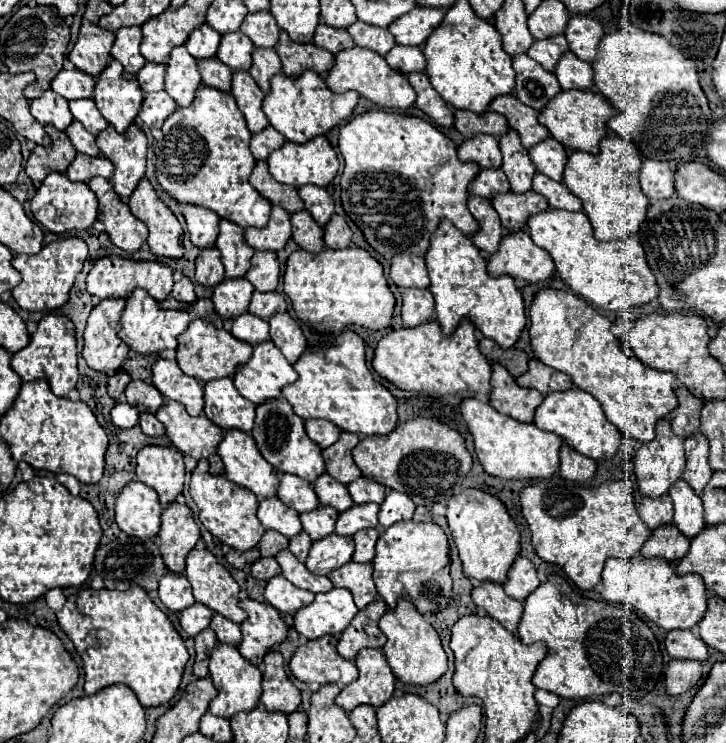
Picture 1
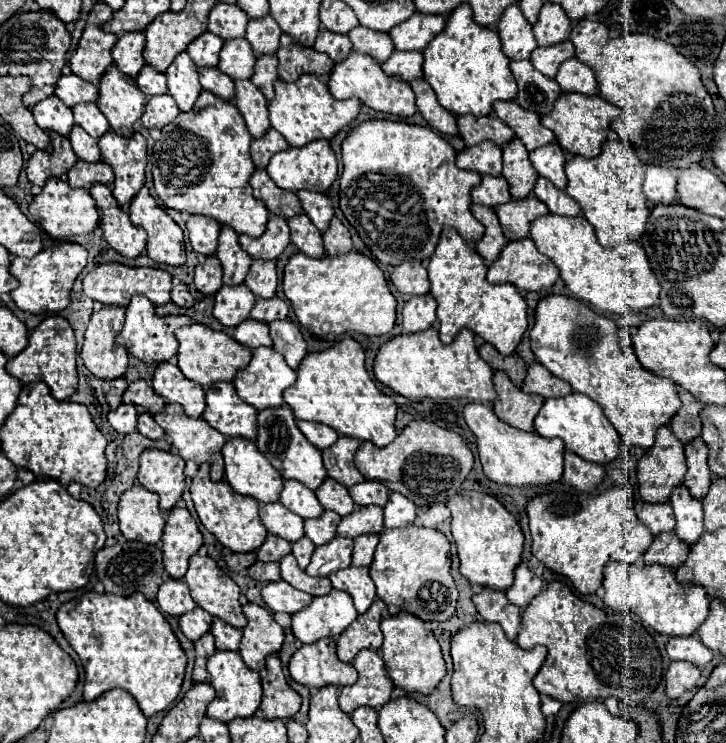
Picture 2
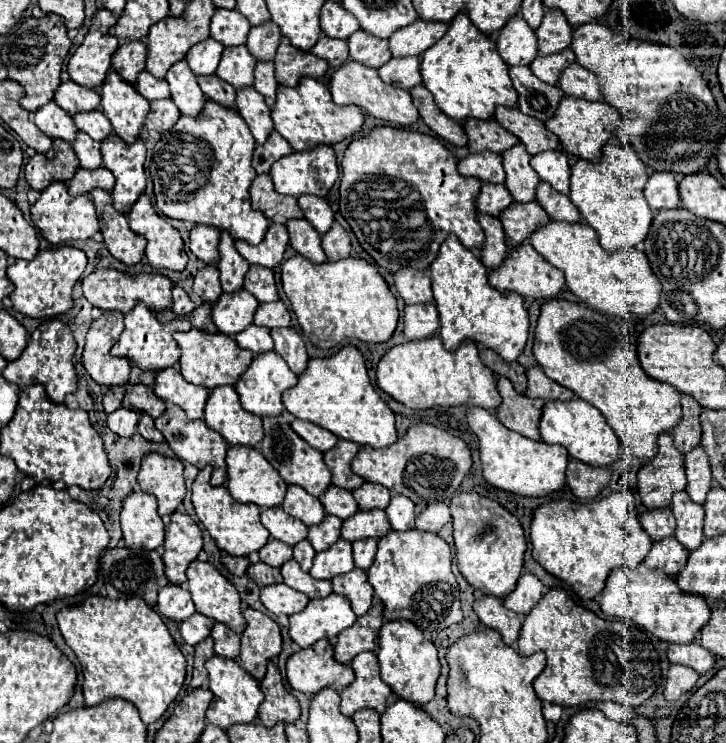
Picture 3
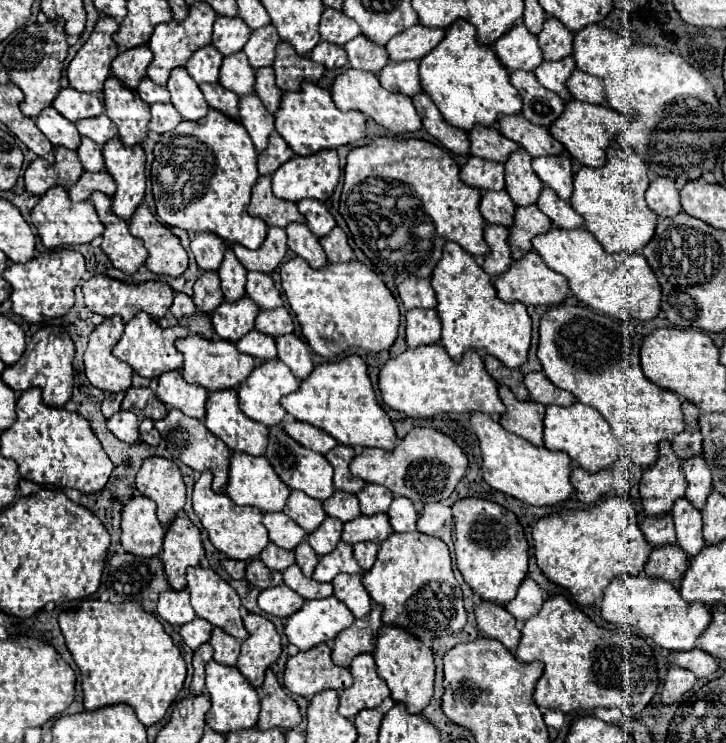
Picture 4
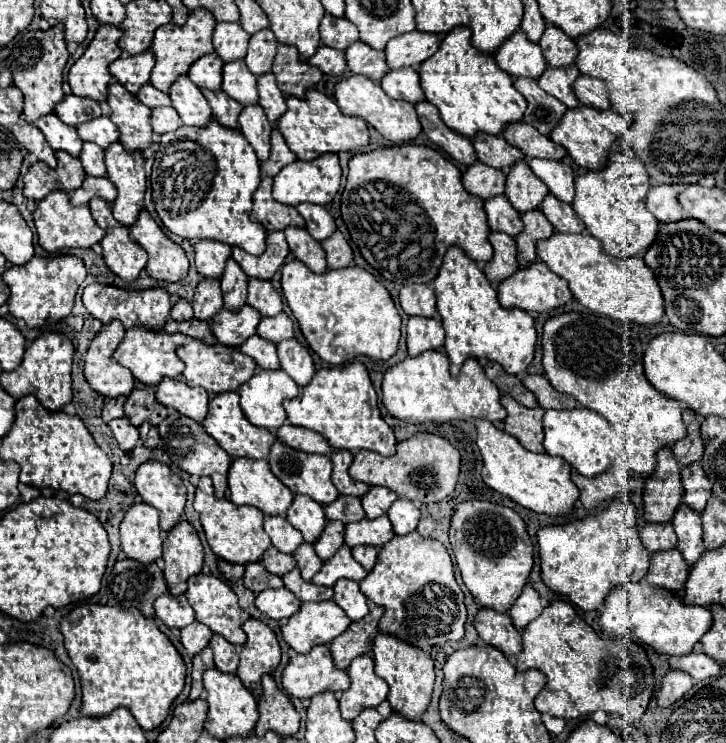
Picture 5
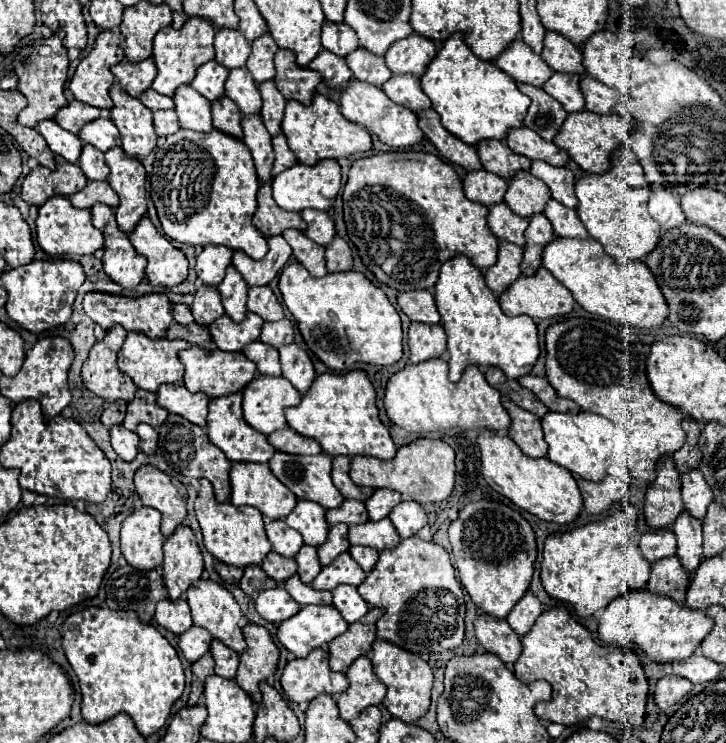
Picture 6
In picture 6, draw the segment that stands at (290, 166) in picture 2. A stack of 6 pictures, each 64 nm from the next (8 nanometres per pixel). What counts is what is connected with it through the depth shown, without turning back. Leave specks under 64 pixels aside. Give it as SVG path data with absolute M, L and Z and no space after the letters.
M322 160L316 166L304 166L296 164L288 168L286 172L274 176L272 180L272 190L274 190L274 200L280 208L286 208L288 212L302 212L306 208L314 210L330 210L336 194L340 190L340 164L336 160Z

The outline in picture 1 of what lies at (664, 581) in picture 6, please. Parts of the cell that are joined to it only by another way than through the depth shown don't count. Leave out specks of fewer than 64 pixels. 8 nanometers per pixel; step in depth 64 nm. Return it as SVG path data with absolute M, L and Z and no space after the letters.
M668 526L652 532L640 554L644 558L662 558L666 562L678 562L688 554L688 548L690 540L684 538L684 534L680 534L676 526Z

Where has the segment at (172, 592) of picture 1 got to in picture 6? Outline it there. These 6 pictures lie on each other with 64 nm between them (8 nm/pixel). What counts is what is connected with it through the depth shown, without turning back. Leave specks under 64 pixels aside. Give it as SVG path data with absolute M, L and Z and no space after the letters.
M162 600L156 604L156 614L154 620L158 626L174 632L176 636L186 632L192 626L192 618L190 618L190 608L186 604L186 600Z

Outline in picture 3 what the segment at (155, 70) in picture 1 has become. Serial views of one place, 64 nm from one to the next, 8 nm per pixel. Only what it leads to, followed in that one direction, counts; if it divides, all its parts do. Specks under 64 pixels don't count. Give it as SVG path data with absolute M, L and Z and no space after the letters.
M146 70L138 76L136 90L138 90L146 100L150 100L150 102L152 102L152 100L164 100L164 98L170 98L168 82L166 82L166 80L152 78Z

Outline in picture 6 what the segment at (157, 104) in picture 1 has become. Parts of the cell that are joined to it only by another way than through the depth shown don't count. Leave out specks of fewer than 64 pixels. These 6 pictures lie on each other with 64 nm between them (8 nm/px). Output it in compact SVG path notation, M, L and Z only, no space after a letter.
M160 110L154 114L154 128L158 136L170 136L180 130L178 116L174 110Z

